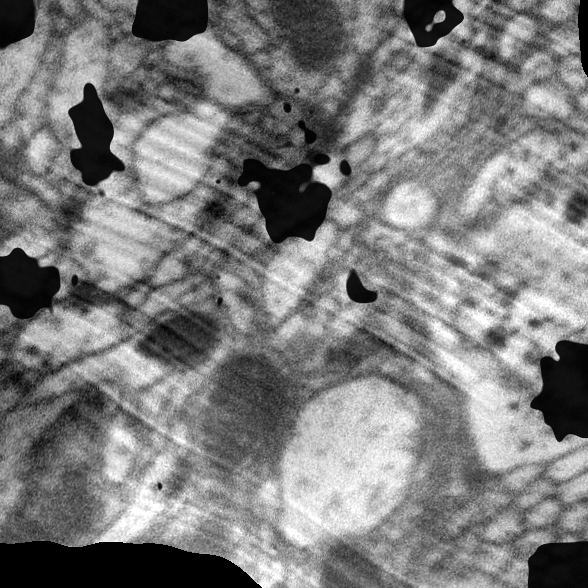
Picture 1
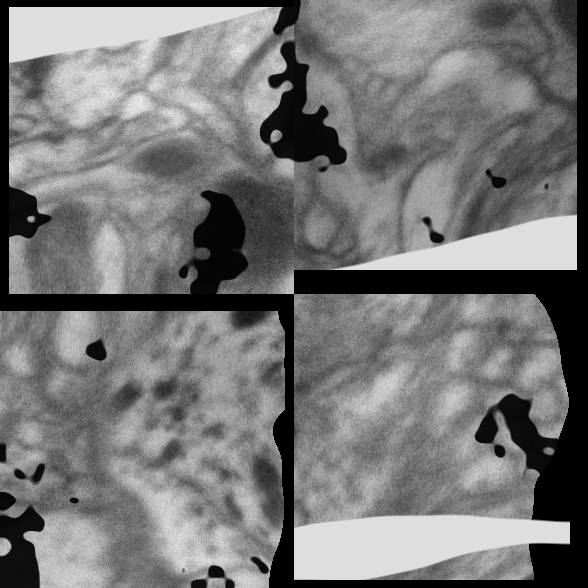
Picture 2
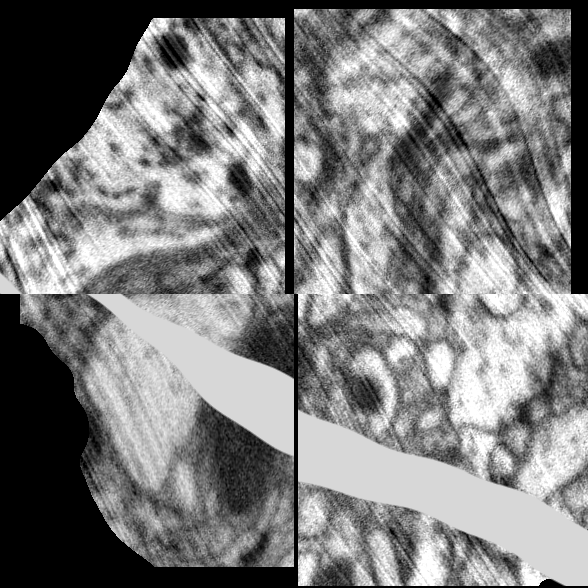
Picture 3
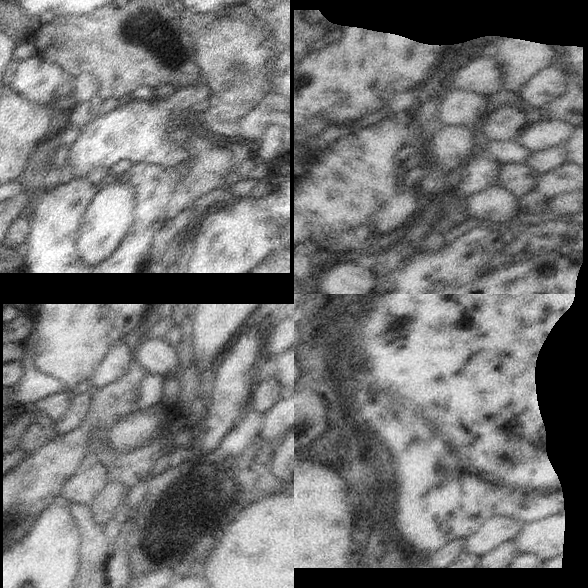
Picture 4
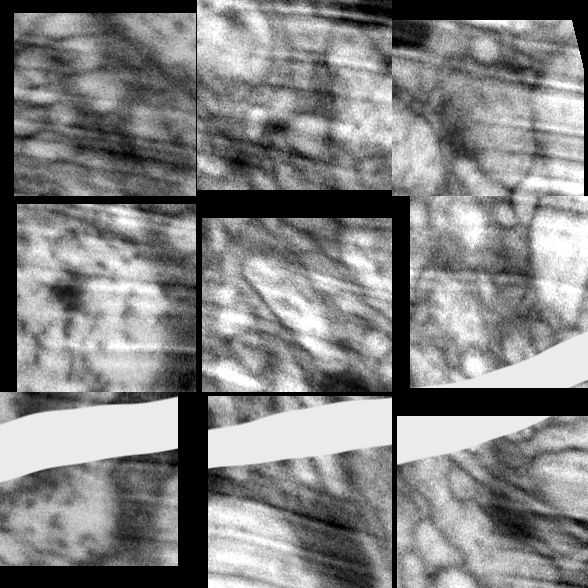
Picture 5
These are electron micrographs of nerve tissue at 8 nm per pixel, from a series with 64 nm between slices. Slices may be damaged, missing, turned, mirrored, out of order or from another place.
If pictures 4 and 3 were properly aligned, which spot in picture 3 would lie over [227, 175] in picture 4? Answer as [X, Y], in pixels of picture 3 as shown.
[425, 182]

